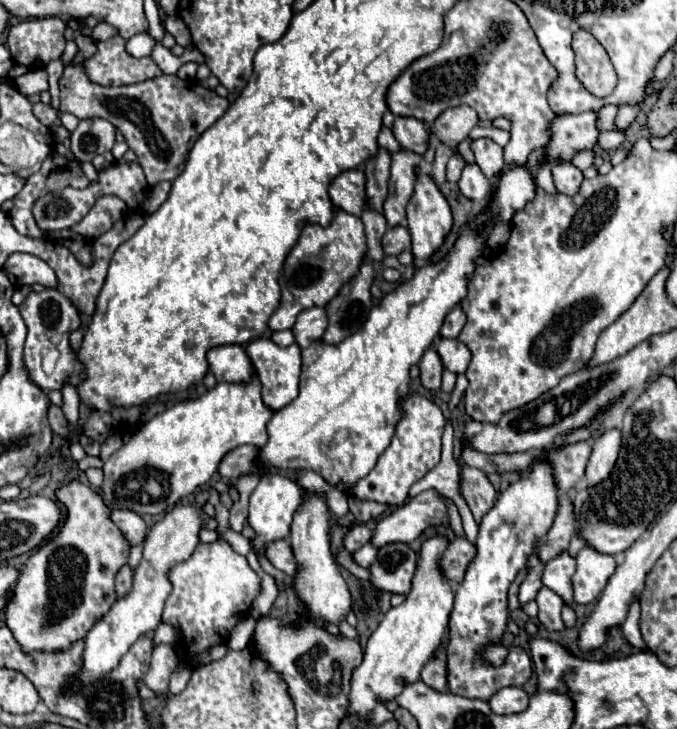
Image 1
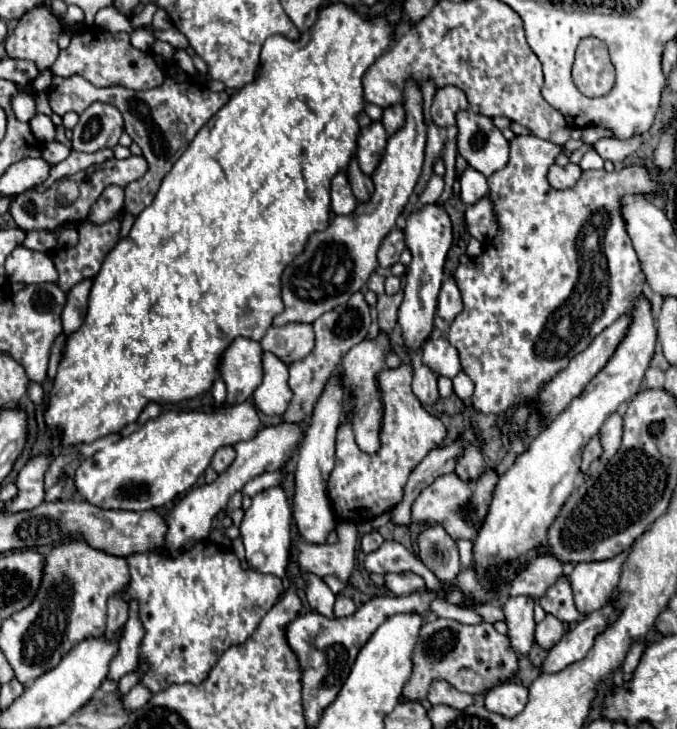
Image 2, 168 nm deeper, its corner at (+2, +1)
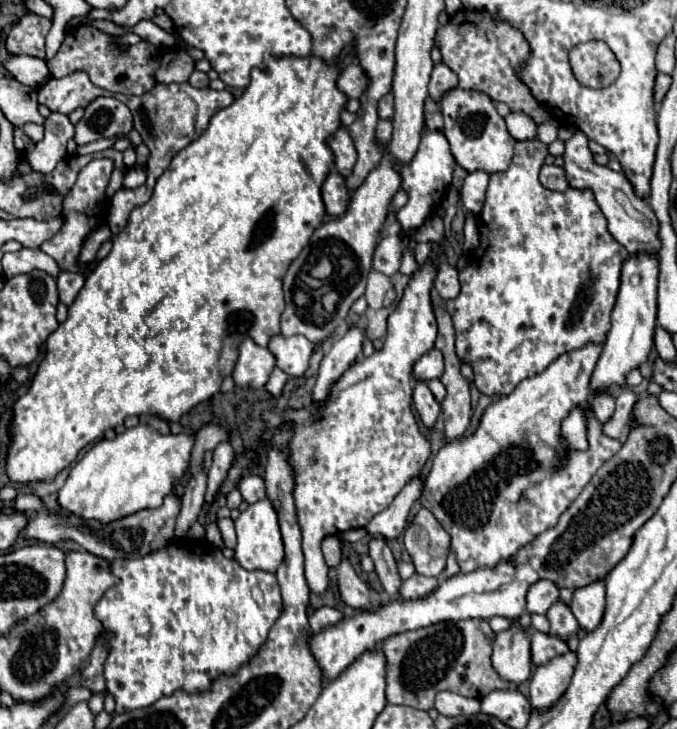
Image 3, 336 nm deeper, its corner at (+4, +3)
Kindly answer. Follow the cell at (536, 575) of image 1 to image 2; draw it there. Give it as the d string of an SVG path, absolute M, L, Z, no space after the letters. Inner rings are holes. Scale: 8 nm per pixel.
M510 597L502 607L506 625L508 625L508 641L510 649L518 657L526 657L534 643L534 601L526 597Z

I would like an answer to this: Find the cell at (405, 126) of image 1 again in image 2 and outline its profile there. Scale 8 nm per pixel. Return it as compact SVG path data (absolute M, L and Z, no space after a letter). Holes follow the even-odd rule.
M400 103L386 107L384 115L382 115L382 125L386 127L388 135L392 135L394 131L398 131L404 125L404 107Z

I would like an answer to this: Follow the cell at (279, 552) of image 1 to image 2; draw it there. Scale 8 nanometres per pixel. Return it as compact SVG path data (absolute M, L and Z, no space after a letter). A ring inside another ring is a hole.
M339 521L336 533L338 541L334 545L306 545L304 539L296 543L302 573L316 573L318 577L334 575L342 583L350 581L354 569L358 530L354 523Z

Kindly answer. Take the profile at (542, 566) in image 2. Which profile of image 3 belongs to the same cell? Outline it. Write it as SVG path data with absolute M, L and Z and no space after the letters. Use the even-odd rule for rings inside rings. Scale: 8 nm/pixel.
M540 579L540 581L532 583L530 589L528 589L528 595L526 595L526 609L528 609L528 613L542 613L542 615L546 615L546 611L554 605L558 595L560 595L560 589L556 587L554 581Z

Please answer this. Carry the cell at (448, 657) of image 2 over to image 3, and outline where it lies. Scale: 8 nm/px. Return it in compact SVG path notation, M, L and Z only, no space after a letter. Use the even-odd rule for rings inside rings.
M464 619L464 621L442 621L430 627L422 627L422 629L414 629L414 631L404 631L398 635L392 635L388 639L384 639L378 649L384 651L386 661L388 661L388 689L386 689L386 697L388 703L392 705L410 705L414 709L422 709L428 711L430 707L434 707L434 695L436 691L454 691L460 693L464 697L474 697L474 699L482 699L484 695L488 695L492 689L510 689L512 683L504 681L494 665L492 665L492 641L478 629L474 619Z

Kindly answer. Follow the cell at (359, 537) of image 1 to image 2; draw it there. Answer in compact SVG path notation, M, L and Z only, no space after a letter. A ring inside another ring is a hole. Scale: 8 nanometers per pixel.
M372 531L372 533L364 535L360 543L362 543L362 551L364 553L372 553L372 551L376 551L384 543L384 537L378 531Z

